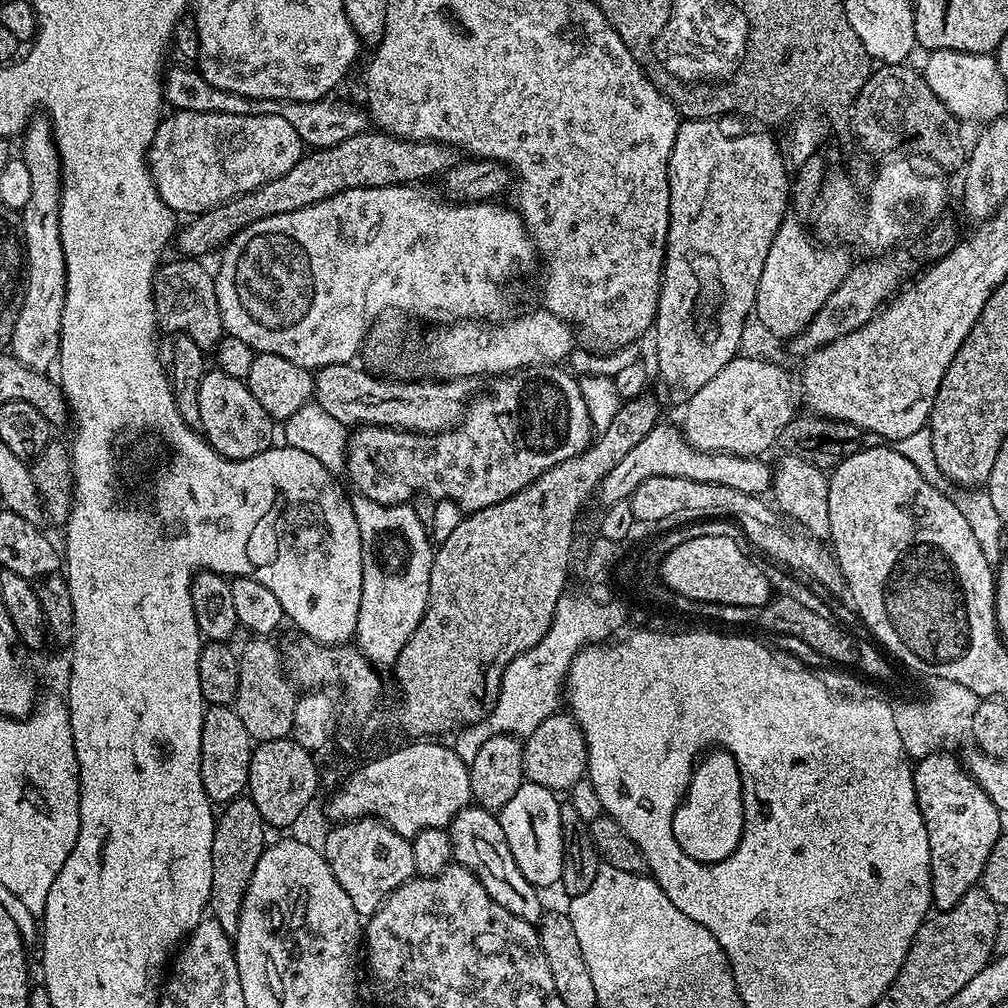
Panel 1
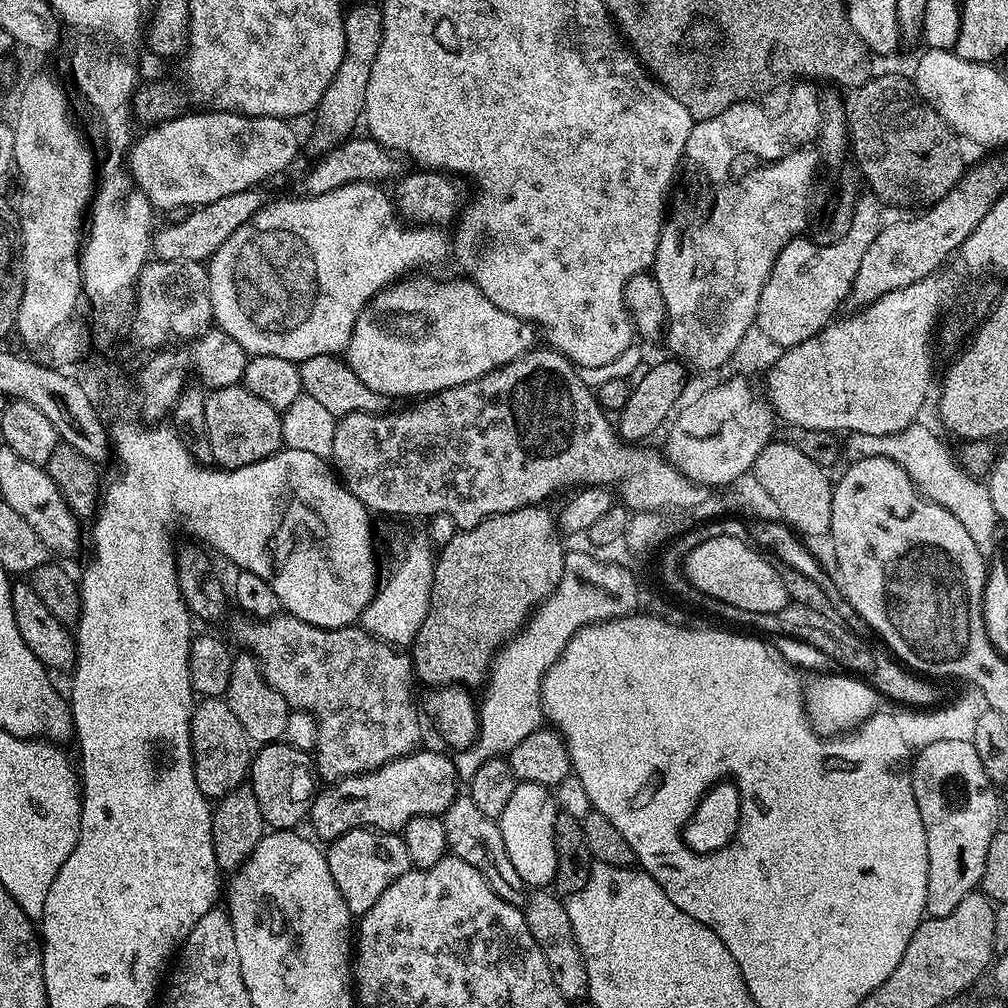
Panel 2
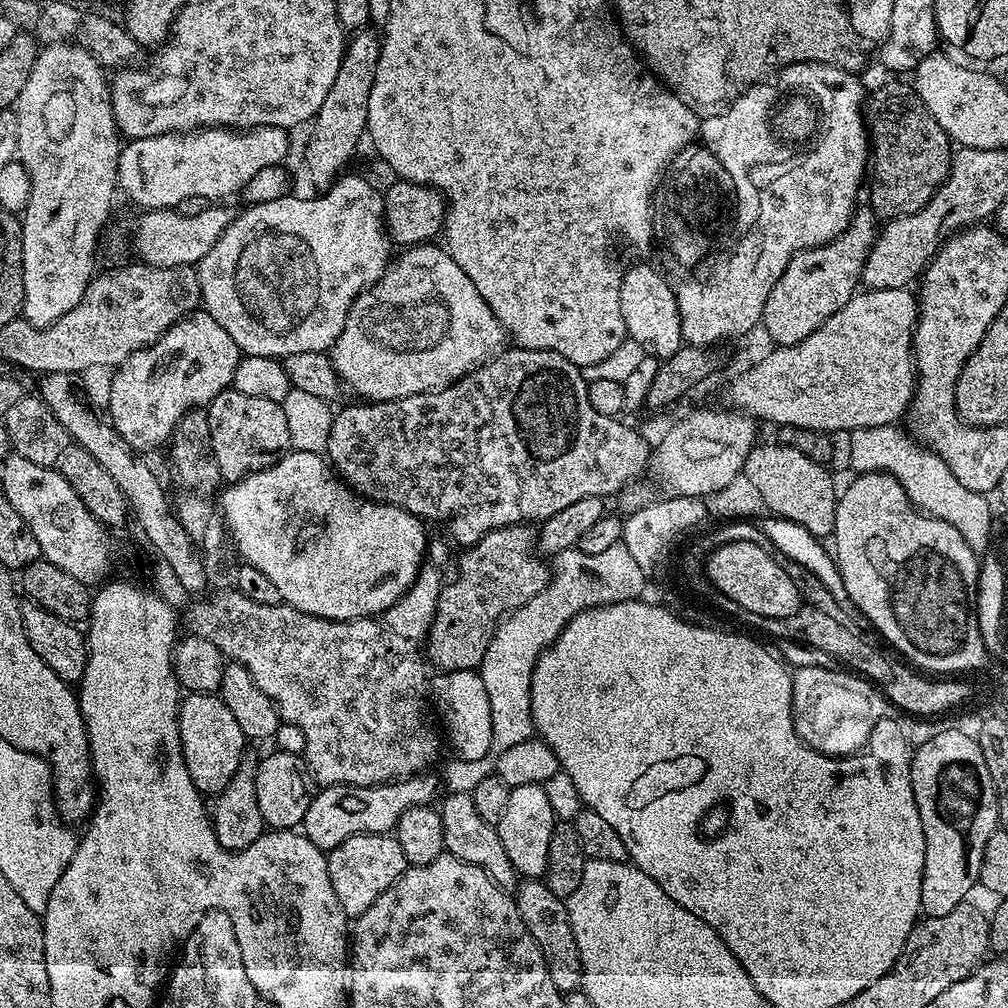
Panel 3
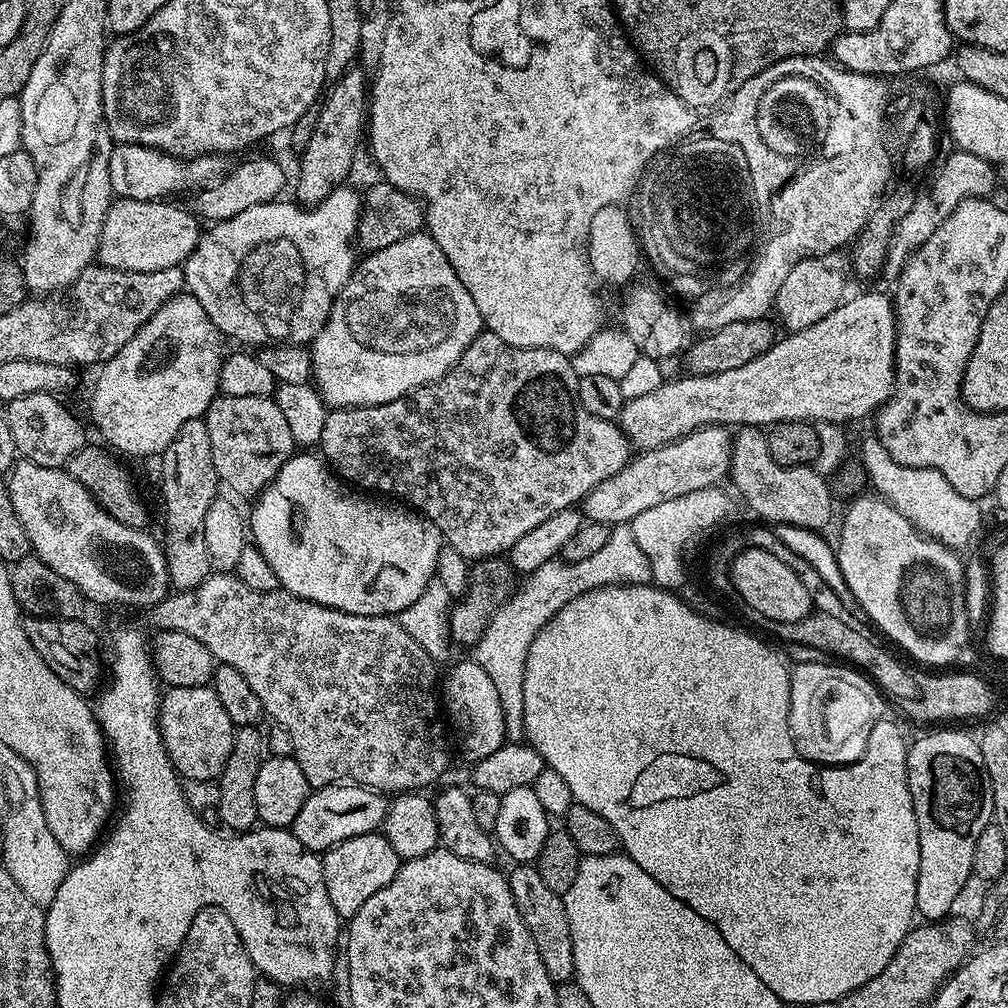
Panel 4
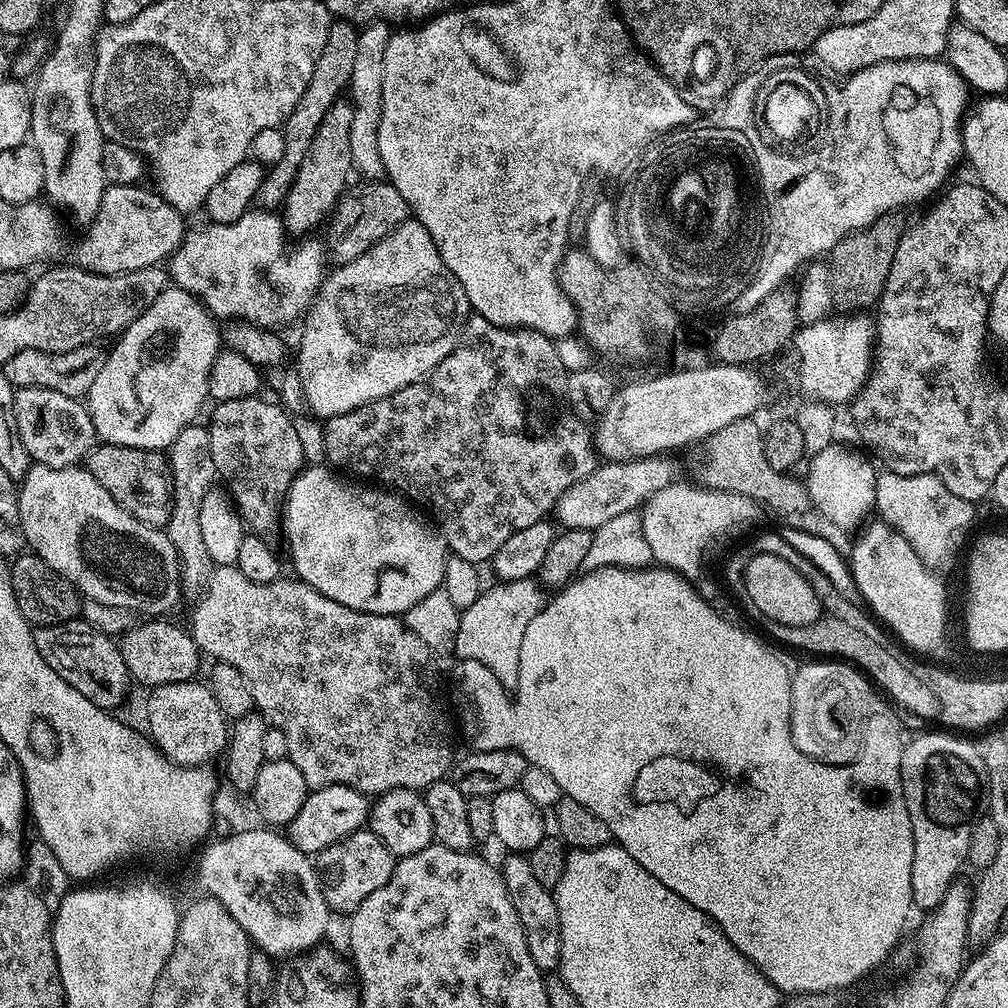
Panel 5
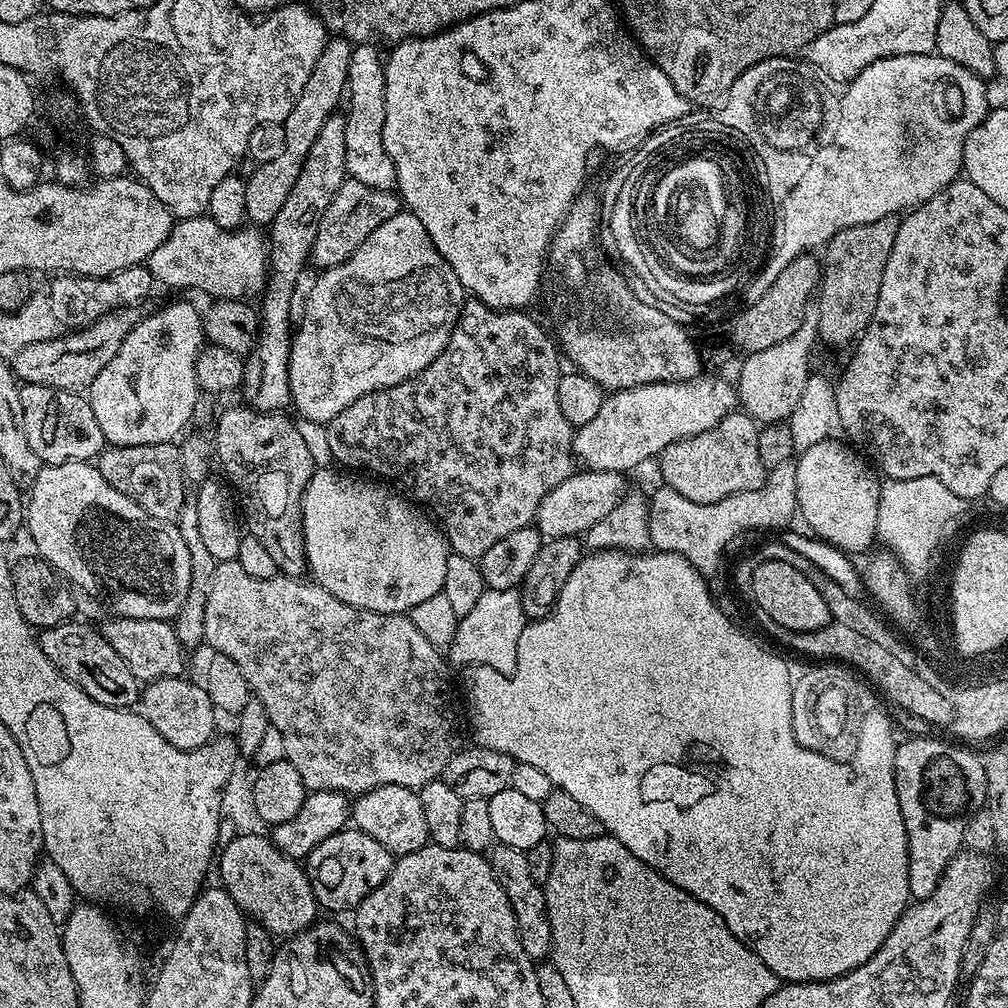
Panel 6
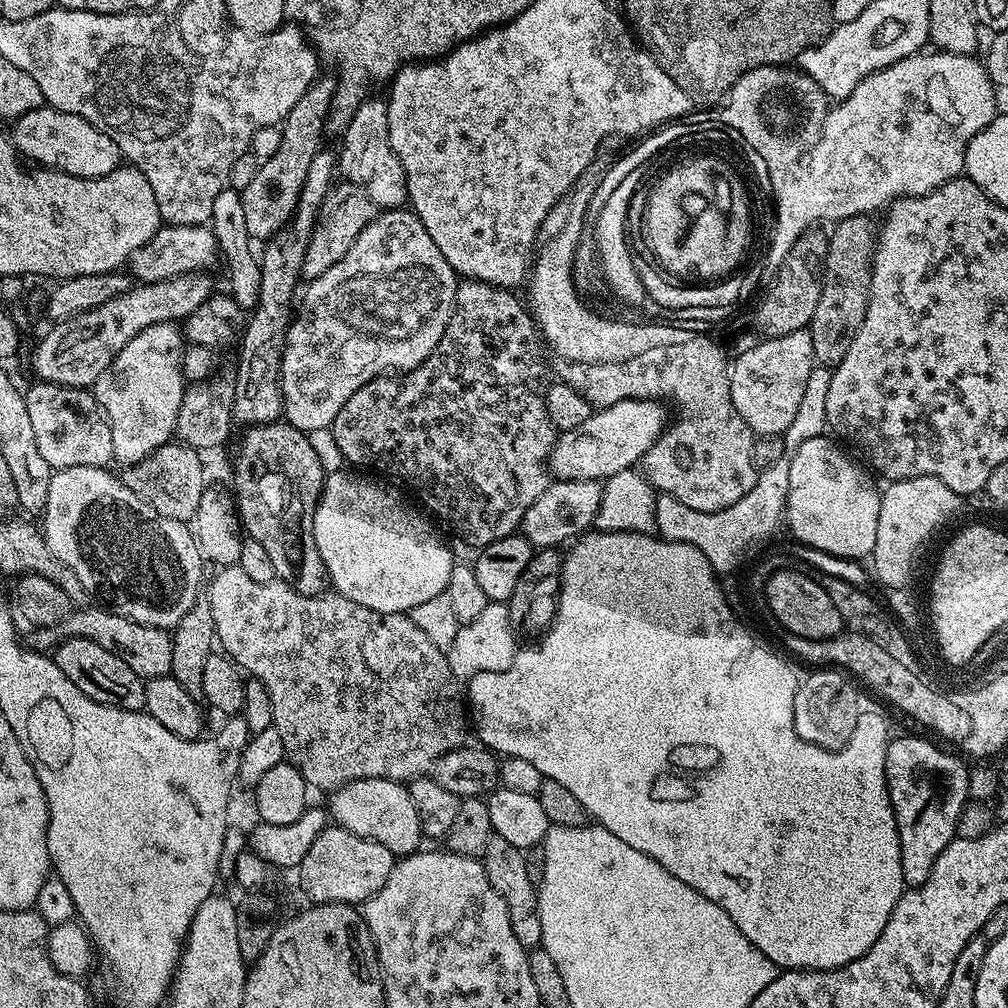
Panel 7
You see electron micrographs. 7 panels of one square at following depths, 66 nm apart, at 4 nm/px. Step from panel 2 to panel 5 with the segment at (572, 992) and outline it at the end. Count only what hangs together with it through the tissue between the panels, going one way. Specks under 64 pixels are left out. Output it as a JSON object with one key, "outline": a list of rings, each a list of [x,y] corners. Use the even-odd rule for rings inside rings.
{"outline":[[[508,854],[505,857],[502,871],[506,890],[514,902],[514,910],[518,910],[518,918],[524,927],[530,958],[534,958],[541,972],[555,973],[559,969],[562,958],[562,922],[558,922],[558,906],[553,889],[542,886],[542,882],[534,878],[534,870],[530,870],[527,855]]]}

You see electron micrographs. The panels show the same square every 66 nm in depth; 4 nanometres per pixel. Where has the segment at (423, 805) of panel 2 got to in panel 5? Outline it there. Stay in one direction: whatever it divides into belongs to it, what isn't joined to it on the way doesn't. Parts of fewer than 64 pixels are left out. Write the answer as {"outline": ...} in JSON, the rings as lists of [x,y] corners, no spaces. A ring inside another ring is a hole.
{"outline":[[[335,784],[309,791],[302,810],[286,826],[288,841],[298,850],[309,854],[319,854],[334,846],[342,838],[361,831],[370,820],[370,800],[367,795],[345,784]]]}

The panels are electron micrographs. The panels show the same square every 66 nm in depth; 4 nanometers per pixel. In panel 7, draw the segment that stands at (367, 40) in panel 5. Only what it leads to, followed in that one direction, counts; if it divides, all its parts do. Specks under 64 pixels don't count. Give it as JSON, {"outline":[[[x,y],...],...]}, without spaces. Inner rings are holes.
{"outline":[[[367,97],[359,104],[353,118],[341,135],[342,148],[338,150],[341,175],[360,187],[373,201],[375,207],[391,210],[407,201],[408,185],[405,170],[388,142],[389,114],[385,99]]]}

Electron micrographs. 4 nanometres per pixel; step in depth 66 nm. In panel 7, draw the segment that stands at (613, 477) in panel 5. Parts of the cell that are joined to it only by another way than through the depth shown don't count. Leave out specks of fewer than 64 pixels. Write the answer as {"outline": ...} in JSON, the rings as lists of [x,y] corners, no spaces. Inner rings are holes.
{"outline":[[[556,480],[549,483],[548,489],[526,510],[522,534],[532,543],[533,549],[556,548],[575,541],[581,534],[595,525],[600,515],[602,488],[594,480]]]}

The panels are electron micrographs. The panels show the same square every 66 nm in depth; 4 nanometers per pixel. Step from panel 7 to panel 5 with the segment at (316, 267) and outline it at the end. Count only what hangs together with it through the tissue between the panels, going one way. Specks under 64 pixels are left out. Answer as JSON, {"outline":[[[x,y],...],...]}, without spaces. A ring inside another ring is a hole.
{"outline":[[[378,180],[371,186],[373,187],[362,188],[352,194],[347,193],[333,211],[329,223],[331,226],[328,250],[335,263],[341,264],[361,257],[368,252],[370,246],[384,240],[411,215],[409,204],[393,184]]]}

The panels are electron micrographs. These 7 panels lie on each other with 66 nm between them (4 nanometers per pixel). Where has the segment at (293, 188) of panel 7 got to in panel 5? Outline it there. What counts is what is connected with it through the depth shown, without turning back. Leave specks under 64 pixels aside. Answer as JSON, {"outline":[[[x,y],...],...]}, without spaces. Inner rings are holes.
{"outline":[[[333,19],[330,34],[326,34],[326,46],[322,46],[322,54],[318,54],[318,62],[314,66],[314,74],[294,110],[282,125],[284,132],[284,153],[273,168],[267,169],[262,186],[258,190],[255,203],[264,210],[276,210],[284,203],[290,186],[298,174],[298,166],[302,166],[302,158],[306,158],[306,150],[310,150],[310,142],[314,134],[318,134],[318,126],[322,126],[322,118],[326,118],[326,110],[334,106],[336,101],[345,95],[351,82],[353,65],[357,56],[359,31],[351,20]]]}

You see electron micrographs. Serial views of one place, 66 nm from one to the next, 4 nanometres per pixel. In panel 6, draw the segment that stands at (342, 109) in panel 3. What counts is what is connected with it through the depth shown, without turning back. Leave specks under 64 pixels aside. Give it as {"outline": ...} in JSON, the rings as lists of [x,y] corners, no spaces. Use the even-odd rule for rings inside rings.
{"outline":[[[333,114],[330,118],[326,118],[322,131],[318,133],[318,138],[314,138],[314,146],[310,146],[310,154],[306,154],[306,162],[302,162],[298,182],[294,182],[286,203],[282,205],[282,210],[278,210],[278,218],[272,220],[270,225],[272,233],[269,231],[266,236],[270,247],[268,250],[268,278],[264,285],[262,299],[259,301],[261,304],[258,304],[260,337],[256,339],[256,345],[245,359],[242,385],[243,403],[253,412],[284,412],[291,405],[290,348],[294,335],[294,320],[291,320],[292,299],[296,296],[296,283],[299,282],[300,275],[304,272],[304,263],[307,265],[312,255],[312,247],[317,237],[318,226],[321,225],[322,216],[347,176],[346,120],[343,115]]]}

